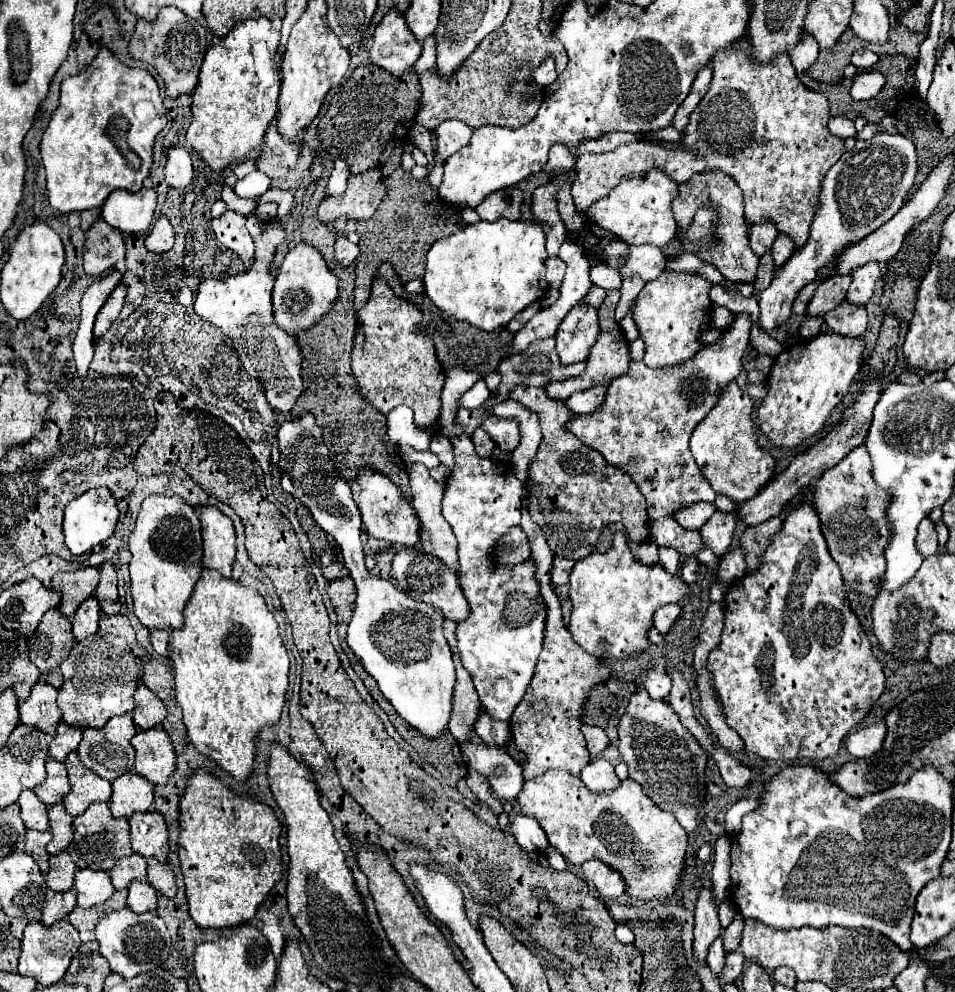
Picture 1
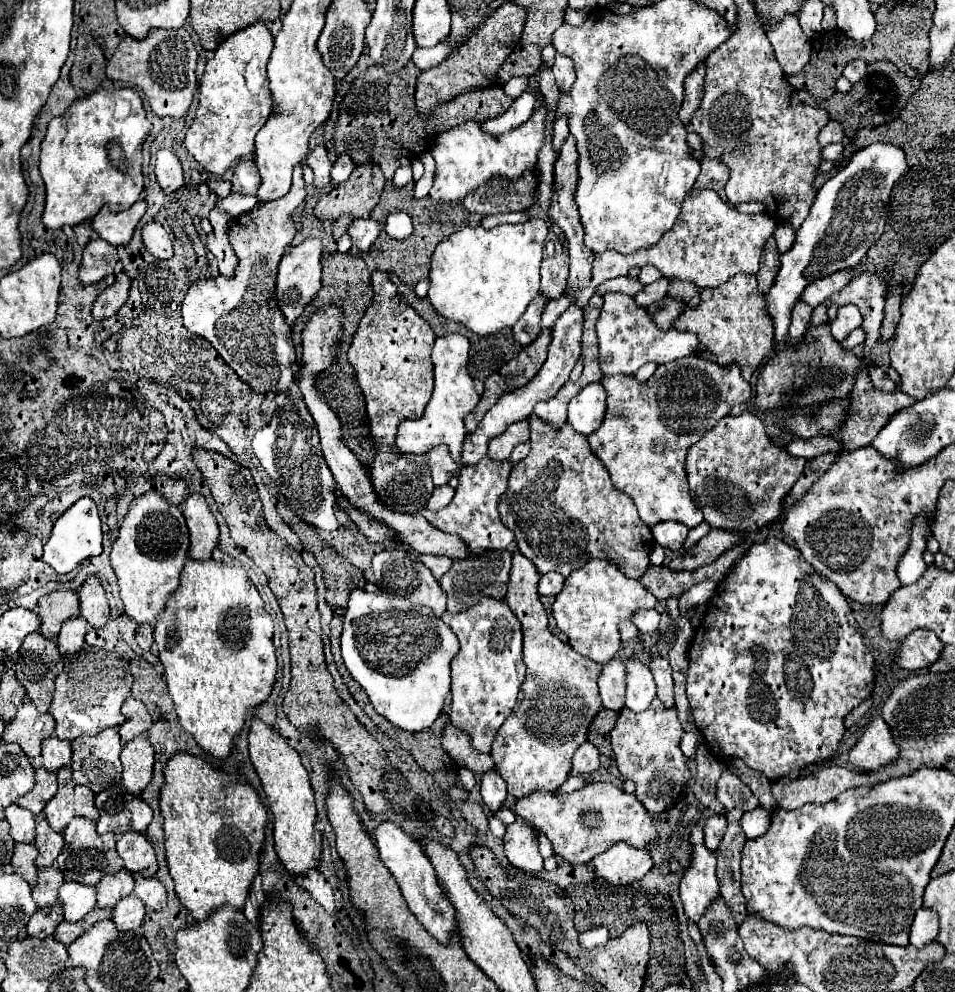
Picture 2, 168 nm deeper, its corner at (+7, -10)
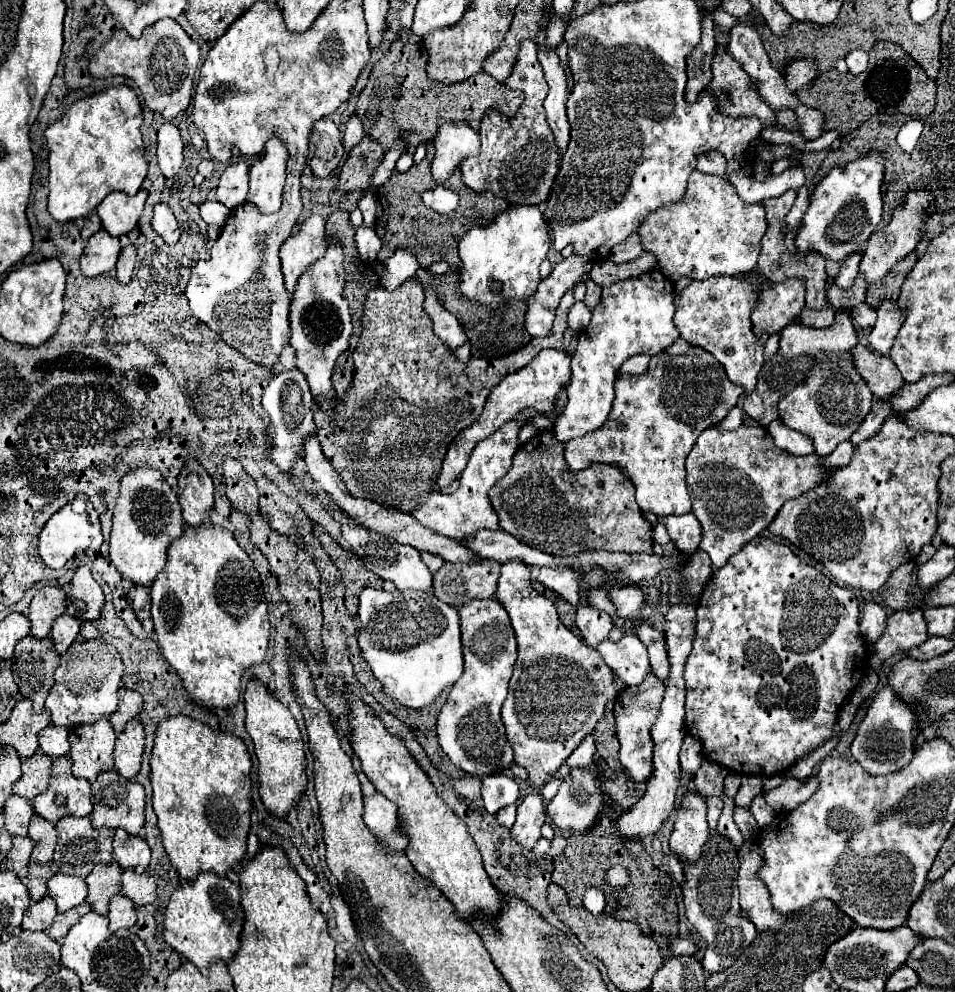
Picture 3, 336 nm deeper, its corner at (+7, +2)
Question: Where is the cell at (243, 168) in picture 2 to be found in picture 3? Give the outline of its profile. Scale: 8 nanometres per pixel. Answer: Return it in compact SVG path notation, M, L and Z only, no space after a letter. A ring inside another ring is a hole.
M237 160L225 168L217 184L217 200L227 208L237 208L245 202L245 190L249 186L249 166Z

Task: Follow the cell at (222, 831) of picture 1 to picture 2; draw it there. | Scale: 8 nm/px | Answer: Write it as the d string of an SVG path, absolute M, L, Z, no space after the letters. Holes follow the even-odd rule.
M175 754L165 768L165 784L159 794L159 806L165 818L163 830L169 874L175 882L177 898L191 914L191 918L195 922L205 922L223 906L243 910L251 884L259 872L259 858L269 820L257 792L247 782L241 784L233 776L217 772L209 762L201 758L195 758L191 754Z

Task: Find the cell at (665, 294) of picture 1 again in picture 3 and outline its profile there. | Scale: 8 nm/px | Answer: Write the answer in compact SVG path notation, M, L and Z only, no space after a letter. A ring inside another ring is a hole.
M633 356L621 364L619 374L643 374L649 364L649 356Z

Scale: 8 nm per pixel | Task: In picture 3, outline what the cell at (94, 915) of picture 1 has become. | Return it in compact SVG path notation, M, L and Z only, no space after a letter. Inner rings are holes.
M75 908L69 910L69 912L65 912L65 914L57 914L55 922L53 922L51 928L49 928L49 936L51 936L53 940L61 940L61 938L65 938L67 932L69 932L69 928L71 928L77 920L79 920L79 914L77 914Z

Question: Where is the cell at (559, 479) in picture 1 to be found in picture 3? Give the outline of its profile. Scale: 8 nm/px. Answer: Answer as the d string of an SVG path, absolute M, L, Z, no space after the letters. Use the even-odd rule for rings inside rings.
M537 438L537 444L535 440L523 444L513 458L509 474L489 490L489 500L503 532L549 554L579 554L591 548L653 554L653 526L641 516L631 480L609 464L593 464L581 472L569 470L563 458L563 444L555 440L547 442L545 438L541 442Z

